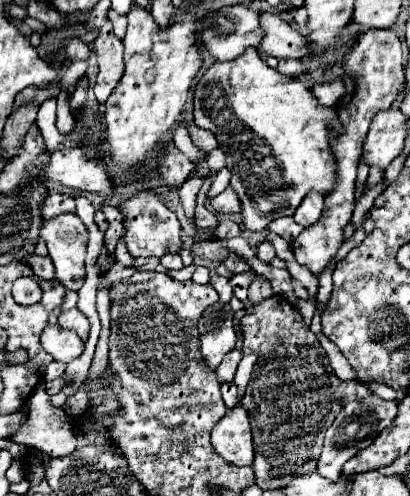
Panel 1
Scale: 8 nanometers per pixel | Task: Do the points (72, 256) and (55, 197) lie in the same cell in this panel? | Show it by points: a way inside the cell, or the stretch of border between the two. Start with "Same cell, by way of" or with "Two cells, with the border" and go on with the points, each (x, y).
Two cells, with the border (43, 220), (51, 220), (67, 213), (76, 213)

